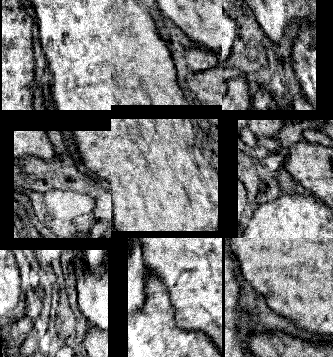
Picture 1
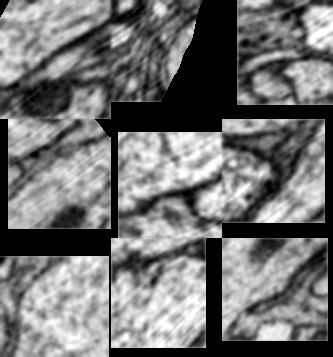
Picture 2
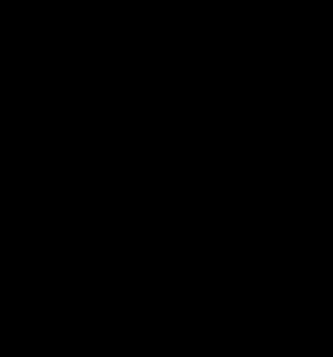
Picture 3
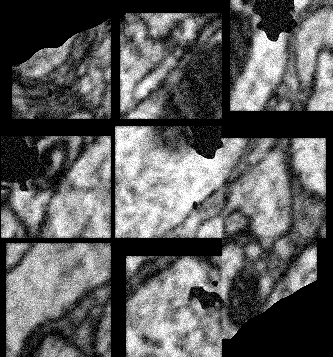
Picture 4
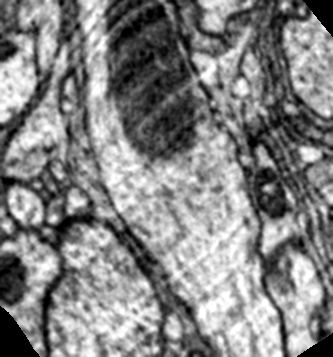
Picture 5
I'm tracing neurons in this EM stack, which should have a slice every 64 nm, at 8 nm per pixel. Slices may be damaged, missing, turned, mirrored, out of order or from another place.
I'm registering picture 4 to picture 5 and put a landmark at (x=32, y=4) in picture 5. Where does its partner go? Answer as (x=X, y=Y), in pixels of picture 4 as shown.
(x=332, y=35)

